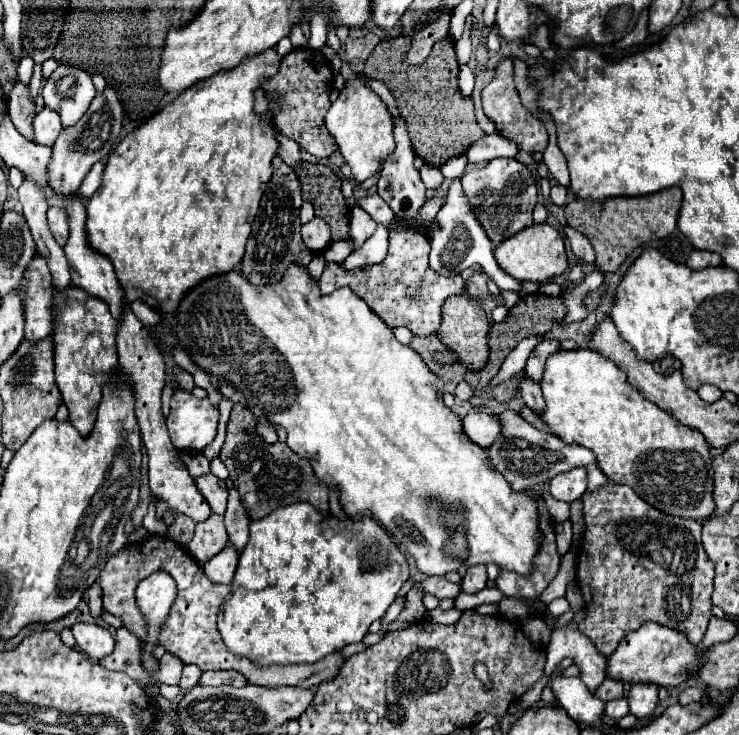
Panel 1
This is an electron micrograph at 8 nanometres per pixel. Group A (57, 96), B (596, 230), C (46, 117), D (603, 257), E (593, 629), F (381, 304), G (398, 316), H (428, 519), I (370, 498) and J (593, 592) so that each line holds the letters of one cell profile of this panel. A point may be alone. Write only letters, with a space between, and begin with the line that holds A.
A
B D
C
E J
F G
H I

